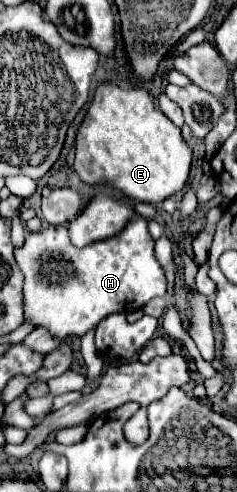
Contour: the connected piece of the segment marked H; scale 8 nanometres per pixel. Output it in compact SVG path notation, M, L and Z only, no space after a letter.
M134 215L122 233L94 241L84 249L78 249L70 243L66 235L66 227L48 227L38 233L26 233L24 247L16 249L18 267L24 273L24 309L26 319L36 323L36 327L44 327L56 339L66 337L82 337L88 329L94 329L106 315L122 313L130 309L142 309L150 299L162 297L168 291L168 281L160 263L154 257L154 239L146 229L146 219Z

